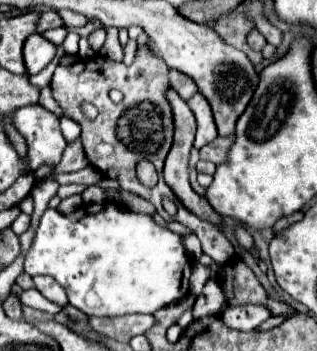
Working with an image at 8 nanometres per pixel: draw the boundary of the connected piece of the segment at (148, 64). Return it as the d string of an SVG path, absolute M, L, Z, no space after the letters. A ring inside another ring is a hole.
M144 46L138 56L134 58L134 64L128 68L124 64L116 64L104 56L96 56L90 60L80 60L72 66L58 66L54 72L54 78L50 82L52 86L52 98L58 102L58 106L62 108L66 118L72 118L80 124L82 128L82 144L84 144L84 152L88 156L88 162L104 172L106 178L116 180L120 184L120 190L132 192L144 200L148 200L150 204L154 204L156 212L164 218L164 220L174 220L180 222L182 226L186 226L190 232L194 232L200 242L202 242L202 252L208 254L216 264L224 264L234 256L234 248L228 242L228 238L214 228L212 224L200 220L198 216L194 216L192 212L188 212L178 198L174 196L174 192L170 190L170 186L164 182L162 178L162 166L164 166L164 158L172 146L172 132L174 132L174 124L172 124L172 110L170 104L166 100L166 90L170 88L168 84L168 66L162 58L152 56L148 52L148 46ZM112 88L118 88L124 94L124 100L120 104L114 104L108 96L108 92ZM82 102L92 102L98 108L98 118L96 120L86 120L80 104ZM138 160L152 160L152 164L158 170L158 184L154 188L146 188L138 182L136 178L136 162ZM170 198L176 206L178 206L178 214L174 218L170 218L166 214L166 210L162 208L162 200Z

